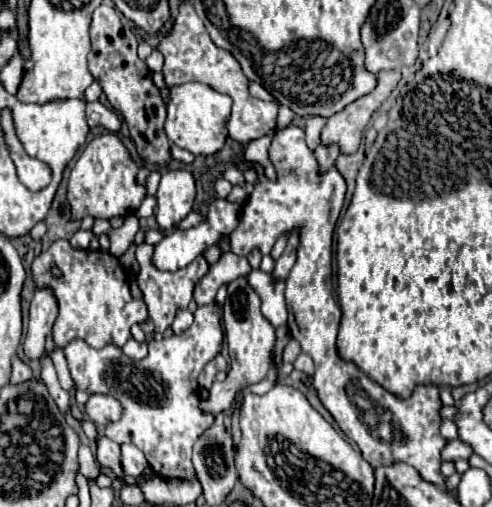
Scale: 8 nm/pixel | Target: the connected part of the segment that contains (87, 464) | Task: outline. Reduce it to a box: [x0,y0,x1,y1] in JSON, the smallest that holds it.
[78,444,114,478]

